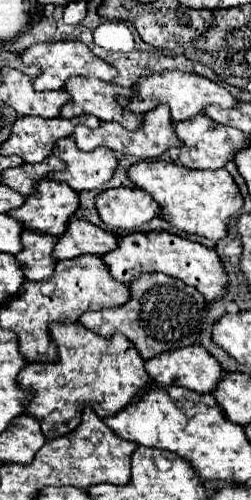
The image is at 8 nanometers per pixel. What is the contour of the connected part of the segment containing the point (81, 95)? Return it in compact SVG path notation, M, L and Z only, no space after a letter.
M67 79L65 91L71 95L71 103L63 105L61 117L95 115L99 121L117 121L125 129L137 129L141 125L141 115L123 109L115 95L131 95L115 83L103 83L99 79Z

